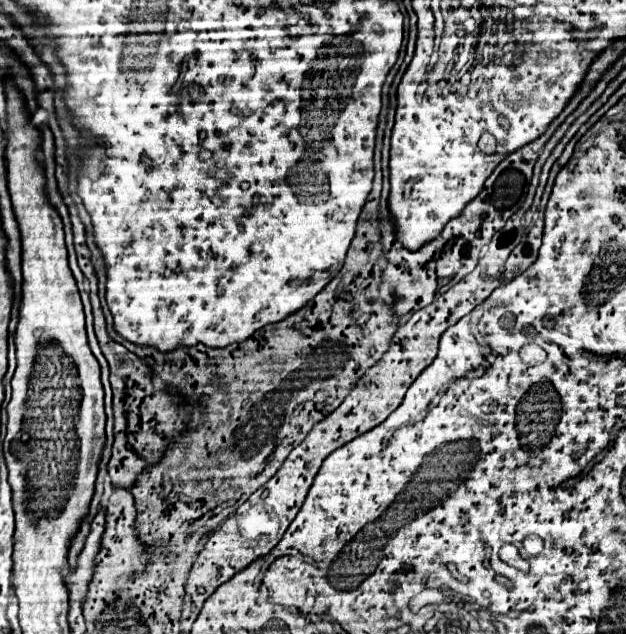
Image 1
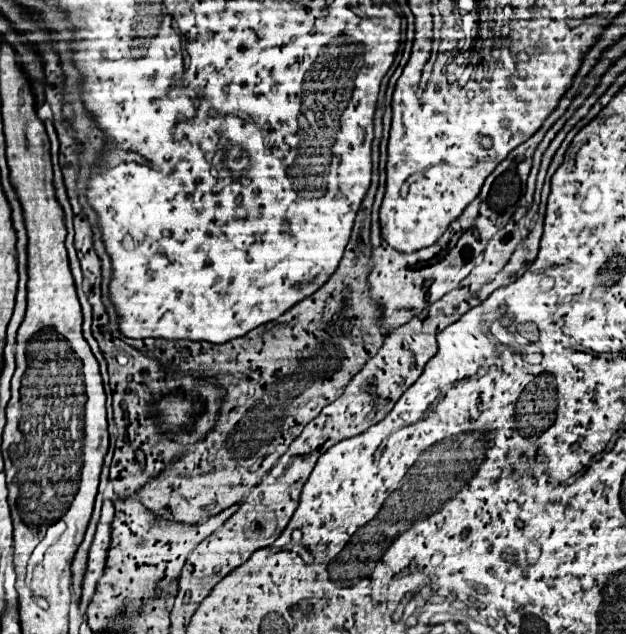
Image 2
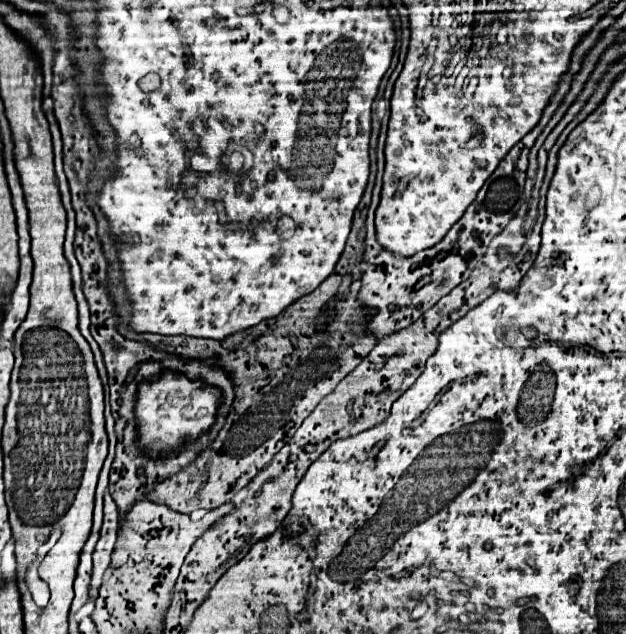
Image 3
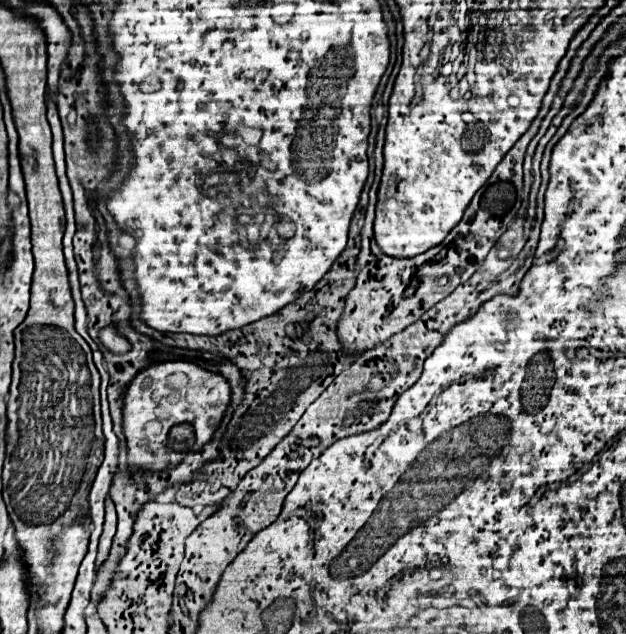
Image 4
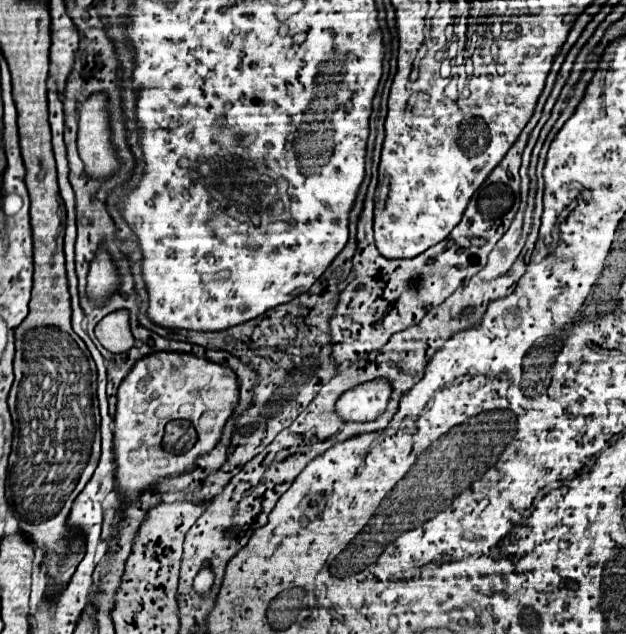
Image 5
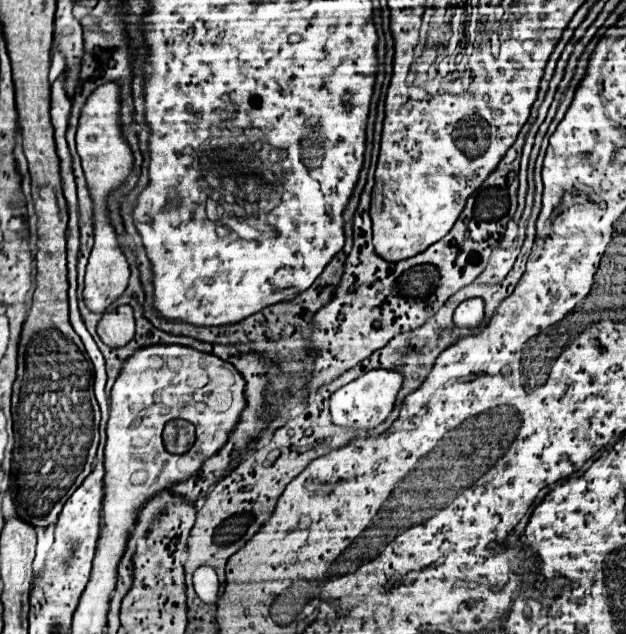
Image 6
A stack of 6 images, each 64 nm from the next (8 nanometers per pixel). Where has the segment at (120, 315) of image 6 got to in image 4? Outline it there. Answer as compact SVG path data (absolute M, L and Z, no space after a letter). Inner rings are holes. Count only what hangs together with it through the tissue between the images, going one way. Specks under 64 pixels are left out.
M108 326L108 328L100 330L100 340L102 340L102 344L104 344L108 350L112 350L114 354L124 354L124 352L128 352L128 342L116 332L114 326Z

